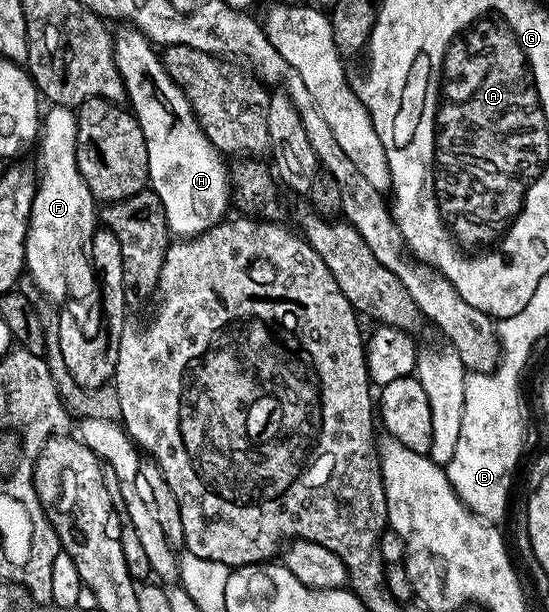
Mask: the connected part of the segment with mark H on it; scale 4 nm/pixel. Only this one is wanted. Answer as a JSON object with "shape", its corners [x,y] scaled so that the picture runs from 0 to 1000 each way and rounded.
{"shape":[[[222,42],[217,46],[222,46],[222,47],[219,47],[217,52],[209,51],[206,54],[208,93],[211,95],[211,108],[219,114],[219,121],[222,123],[222,132],[226,134],[226,141],[230,142],[230,163],[233,165],[235,181],[242,183],[244,190],[251,194],[251,204],[255,206],[255,212],[262,219],[262,225],[266,227],[266,237],[270,239],[270,284],[273,286],[273,292],[270,296],[271,306],[291,324],[291,330],[299,330],[299,350],[302,351],[302,361],[306,363],[306,369],[310,371],[311,381],[315,381],[315,384],[319,387],[344,389],[350,386],[362,386],[368,379],[379,377],[388,366],[403,366],[408,355],[413,351],[412,338],[415,338],[419,333],[419,320],[423,324],[423,288],[421,288],[421,283],[415,279],[415,271],[413,271],[413,278],[412,278],[412,268],[408,263],[404,263],[404,261],[410,261],[406,250],[399,248],[397,243],[393,243],[386,239],[386,232],[383,230],[383,227],[379,224],[375,224],[368,208],[364,204],[361,204],[361,194],[353,190],[353,181],[350,180],[350,173],[342,167],[342,160],[328,147],[328,141],[321,141],[321,134],[313,134],[313,127],[306,121],[306,114],[299,114],[299,108],[295,106],[295,95],[293,95],[291,85],[290,85],[290,80],[286,77],[282,77],[282,74],[275,72],[273,64],[270,64],[270,60],[264,56],[260,56],[260,52],[257,52],[257,49],[253,49],[251,46],[242,44],[242,42]]]}

